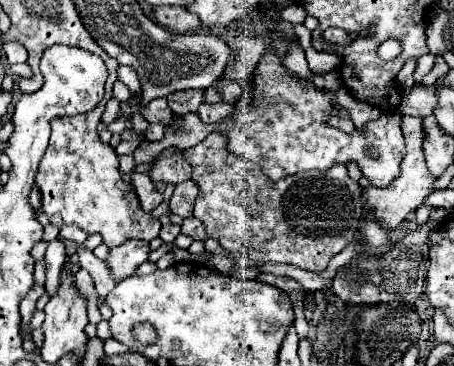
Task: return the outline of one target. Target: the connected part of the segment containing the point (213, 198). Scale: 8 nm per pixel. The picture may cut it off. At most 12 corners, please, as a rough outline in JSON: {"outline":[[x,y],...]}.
{"outline":[[215,131],[185,149],[227,251],[311,273],[355,239],[341,163],[271,181]]}

